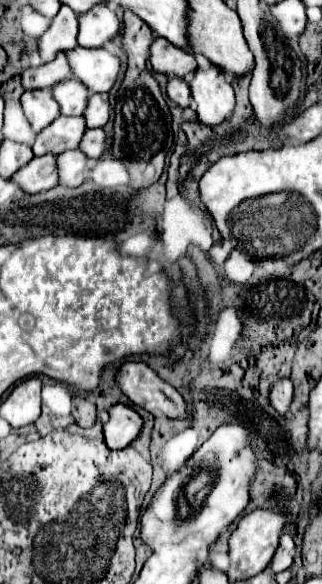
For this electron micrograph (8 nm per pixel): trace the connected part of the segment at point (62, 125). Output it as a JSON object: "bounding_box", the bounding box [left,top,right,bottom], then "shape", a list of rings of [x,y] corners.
{"bounding_box":[33,117,85,155],"shape":[[[59,117],[55,123],[47,125],[43,131],[37,133],[37,139],[33,143],[33,153],[35,155],[59,155],[67,149],[77,149],[79,139],[83,137],[85,131],[85,121],[83,117]]]}

